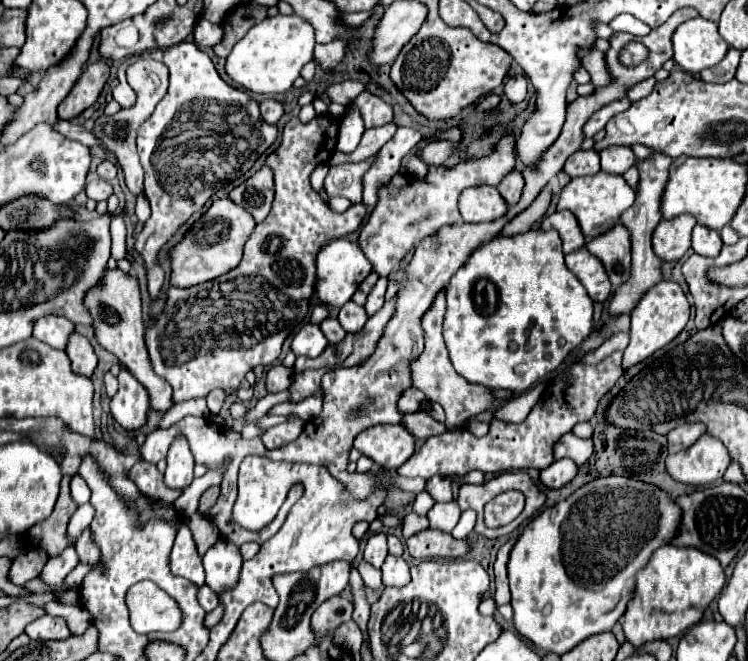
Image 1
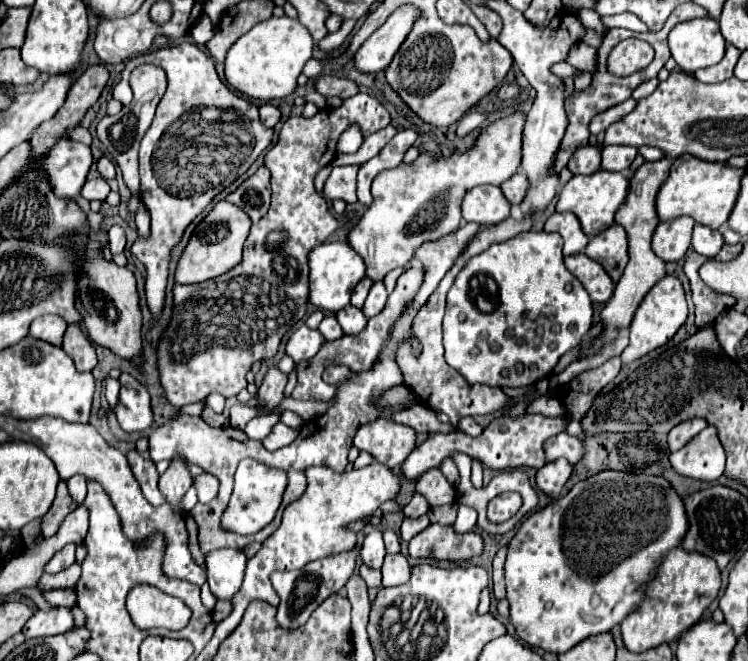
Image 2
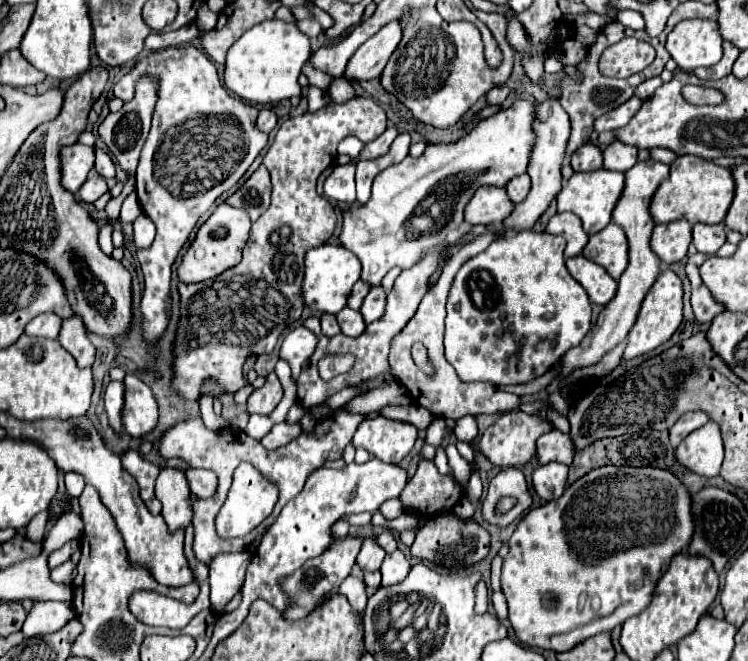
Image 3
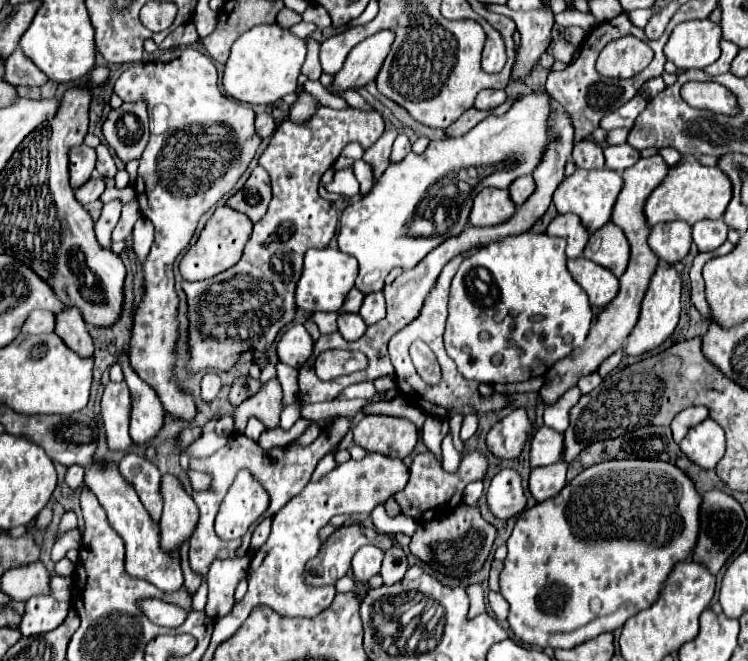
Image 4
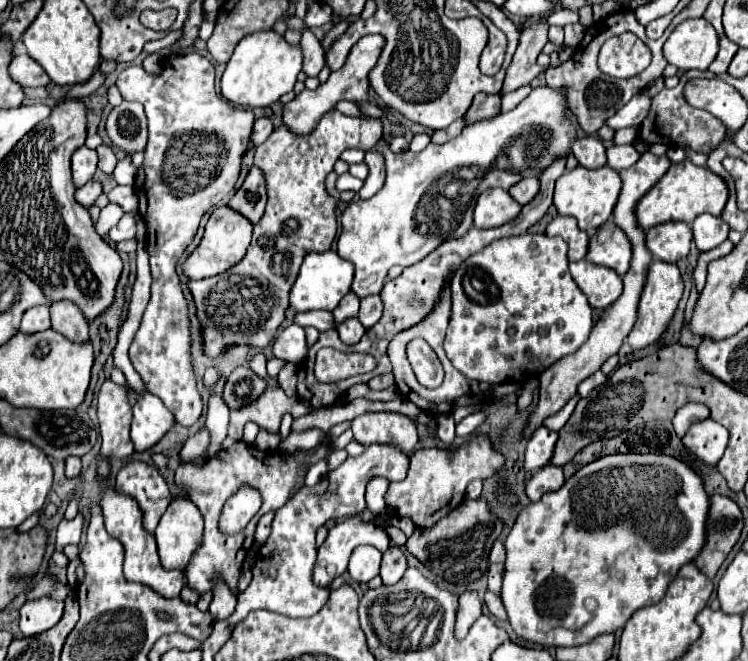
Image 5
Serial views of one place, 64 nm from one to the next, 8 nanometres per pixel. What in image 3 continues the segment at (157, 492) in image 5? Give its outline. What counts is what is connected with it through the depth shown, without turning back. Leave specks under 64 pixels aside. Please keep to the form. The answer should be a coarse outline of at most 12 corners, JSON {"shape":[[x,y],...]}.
{"shape":[[136,450],[122,454],[126,472],[136,478],[152,514],[162,510],[154,494],[158,466]]}

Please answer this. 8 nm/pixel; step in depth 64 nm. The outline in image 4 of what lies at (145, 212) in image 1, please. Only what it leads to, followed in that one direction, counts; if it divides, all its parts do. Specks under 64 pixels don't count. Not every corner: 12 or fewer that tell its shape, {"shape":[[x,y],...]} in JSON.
{"shape":[[140,216],[134,224],[134,252],[144,262],[154,240],[154,226]]}

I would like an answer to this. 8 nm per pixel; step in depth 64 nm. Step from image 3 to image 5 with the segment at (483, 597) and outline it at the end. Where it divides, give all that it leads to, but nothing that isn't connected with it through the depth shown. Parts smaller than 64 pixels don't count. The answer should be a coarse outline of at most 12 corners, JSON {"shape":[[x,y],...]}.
{"shape":[[478,594],[460,596],[456,638],[464,638],[480,616]]}

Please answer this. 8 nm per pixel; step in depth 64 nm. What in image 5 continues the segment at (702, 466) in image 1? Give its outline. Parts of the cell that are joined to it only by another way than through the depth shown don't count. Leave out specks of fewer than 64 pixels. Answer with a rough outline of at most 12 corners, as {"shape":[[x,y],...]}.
{"shape":[[708,418],[692,424],[682,444],[714,466],[728,430]]}

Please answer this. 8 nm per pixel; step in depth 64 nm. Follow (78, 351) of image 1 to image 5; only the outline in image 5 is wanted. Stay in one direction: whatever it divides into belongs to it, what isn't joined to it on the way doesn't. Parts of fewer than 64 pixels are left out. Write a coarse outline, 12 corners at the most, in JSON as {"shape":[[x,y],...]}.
{"shape":[[68,300],[50,306],[52,328],[70,342],[88,342],[88,322]]}

